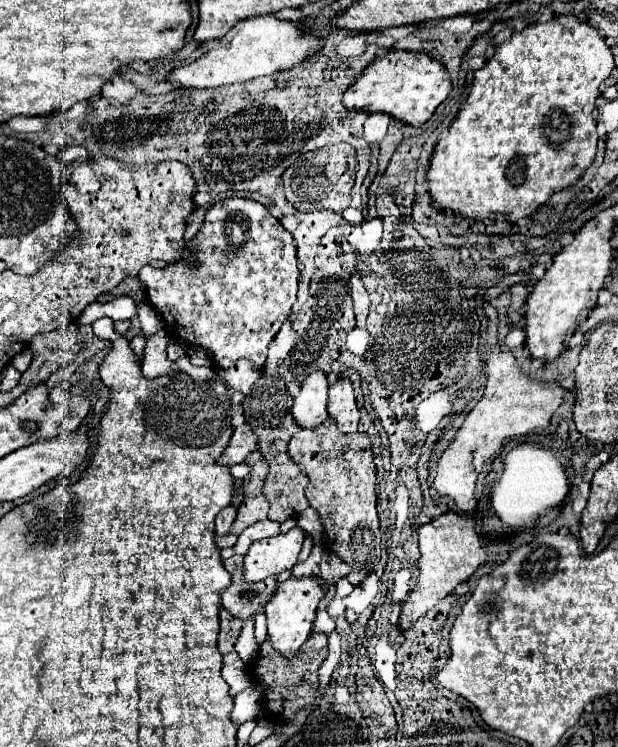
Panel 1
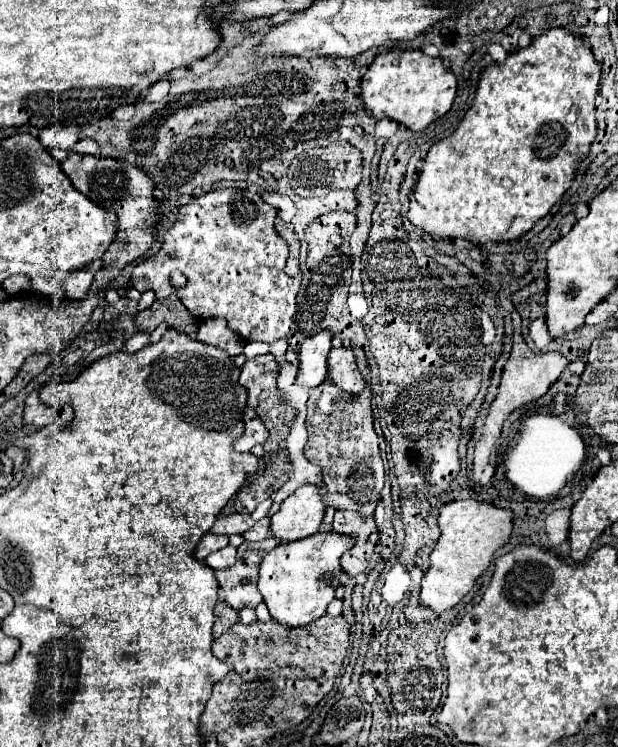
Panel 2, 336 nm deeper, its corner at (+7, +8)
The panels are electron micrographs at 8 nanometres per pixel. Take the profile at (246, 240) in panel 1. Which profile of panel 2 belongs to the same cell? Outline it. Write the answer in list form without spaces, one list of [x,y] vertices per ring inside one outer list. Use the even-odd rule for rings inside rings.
[[[218,189],[200,197],[192,197],[186,205],[178,209],[178,219],[164,235],[160,251],[134,267],[132,283],[140,293],[154,291],[156,299],[164,299],[166,295],[176,293],[184,307],[198,319],[224,317],[228,321],[228,327],[244,343],[274,343],[278,339],[284,339],[292,323],[300,279],[292,279],[284,273],[288,245],[274,229],[274,217],[276,209],[262,201],[260,195],[254,195],[246,189]],[[174,269],[180,269],[188,279],[188,283],[180,289],[172,287],[170,283],[170,273]]]

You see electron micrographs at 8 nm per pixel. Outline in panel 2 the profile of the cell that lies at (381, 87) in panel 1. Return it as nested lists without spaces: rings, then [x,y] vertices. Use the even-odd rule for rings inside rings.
[[[398,47],[380,53],[372,65],[368,67],[366,75],[362,77],[360,83],[360,99],[364,103],[364,107],[376,117],[376,119],[392,119],[400,125],[406,125],[410,131],[422,131],[426,129],[434,119],[442,117],[450,107],[452,101],[456,97],[456,77],[450,69],[444,67],[440,57],[428,57],[422,51],[402,51]]]

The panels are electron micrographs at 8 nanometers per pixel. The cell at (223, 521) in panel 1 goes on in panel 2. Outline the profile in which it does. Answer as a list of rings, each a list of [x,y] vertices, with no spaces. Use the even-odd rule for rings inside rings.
[[[206,533],[206,535],[202,537],[202,541],[198,543],[198,547],[196,547],[194,555],[196,555],[196,559],[204,561],[204,559],[206,559],[210,553],[214,553],[214,551],[218,551],[218,549],[226,547],[226,545],[228,545],[228,537],[226,537],[226,535]]]

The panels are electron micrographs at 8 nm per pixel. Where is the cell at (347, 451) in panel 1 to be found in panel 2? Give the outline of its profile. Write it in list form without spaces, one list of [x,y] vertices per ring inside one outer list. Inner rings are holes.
[[[328,379],[310,391],[308,417],[306,417],[308,441],[304,455],[310,463],[320,465],[326,493],[322,495],[324,505],[336,509],[358,511],[360,517],[370,517],[380,501],[384,487],[384,467],[378,451],[378,435],[372,425],[370,391],[364,389],[358,397],[340,393]]]

